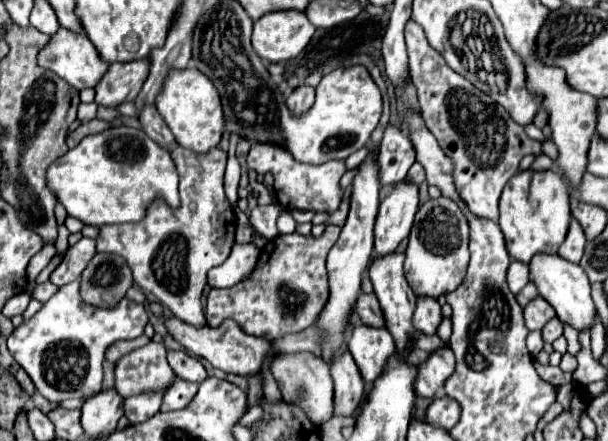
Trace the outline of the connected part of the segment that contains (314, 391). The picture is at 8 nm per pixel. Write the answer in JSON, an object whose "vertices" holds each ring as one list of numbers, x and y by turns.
{"vertices":[[295,352,295,354,281,354,275,356,271,362,271,374,279,384,279,390,285,400,295,400,297,390,303,388,305,396,299,400,301,408,315,424,323,424,333,416,333,380,329,374,329,366,319,358,311,356,311,352]]}

